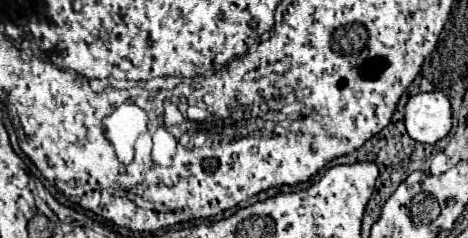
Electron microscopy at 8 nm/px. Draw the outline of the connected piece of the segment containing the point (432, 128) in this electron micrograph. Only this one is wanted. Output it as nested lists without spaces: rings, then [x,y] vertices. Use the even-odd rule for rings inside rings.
[[[442,92],[416,94],[406,104],[408,134],[424,144],[436,144],[452,128],[452,108]]]

